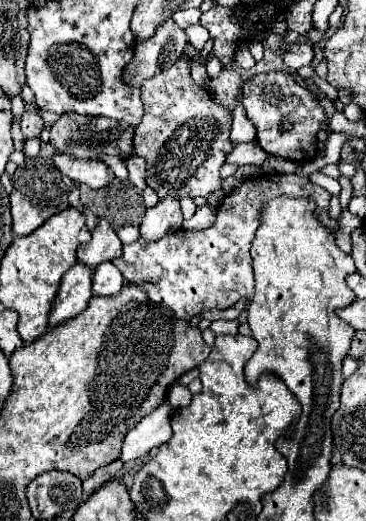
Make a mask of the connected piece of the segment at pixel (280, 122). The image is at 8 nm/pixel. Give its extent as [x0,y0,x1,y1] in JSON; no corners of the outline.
[242,71,330,165]

